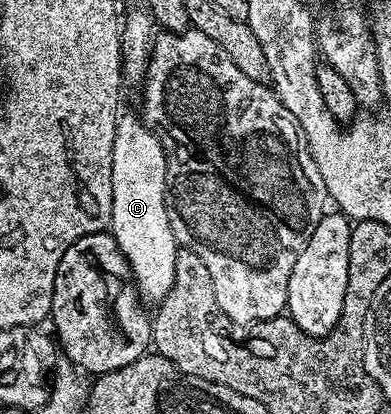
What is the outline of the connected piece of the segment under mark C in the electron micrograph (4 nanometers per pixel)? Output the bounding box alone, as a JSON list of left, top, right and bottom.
[110,112,179,303]

